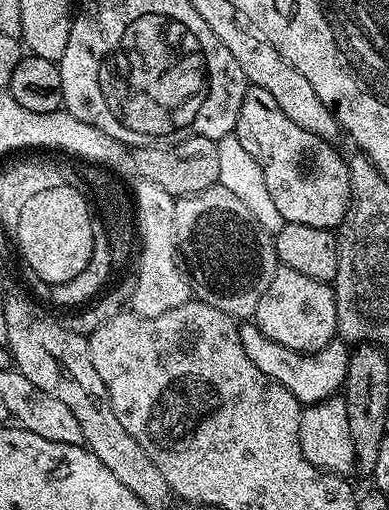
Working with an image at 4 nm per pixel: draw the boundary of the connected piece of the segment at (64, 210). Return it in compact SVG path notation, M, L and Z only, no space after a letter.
M81 188L50 189L50 193L34 197L34 201L22 209L22 229L18 229L16 249L47 286L68 283L76 279L76 275L88 267L88 259L92 259L92 227L95 224L87 194Z

